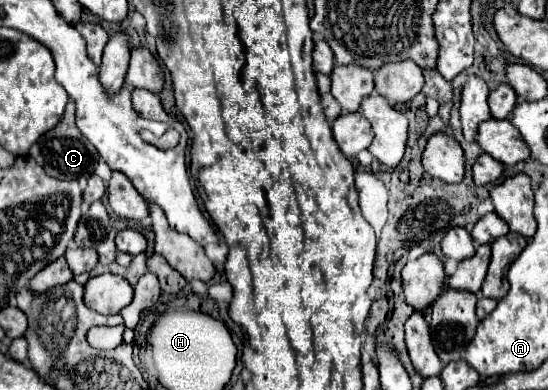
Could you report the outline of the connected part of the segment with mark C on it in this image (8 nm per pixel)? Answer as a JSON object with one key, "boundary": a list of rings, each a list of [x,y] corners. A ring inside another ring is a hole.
{"boundary":[[[68,101],[66,111],[62,121],[50,129],[48,133],[44,133],[30,149],[30,155],[38,161],[38,165],[42,165],[42,169],[50,175],[50,177],[58,177],[58,179],[78,179],[82,185],[86,183],[86,179],[94,173],[94,167],[98,163],[98,151],[94,149],[94,145],[82,137],[80,129],[74,123],[74,101]]]}

